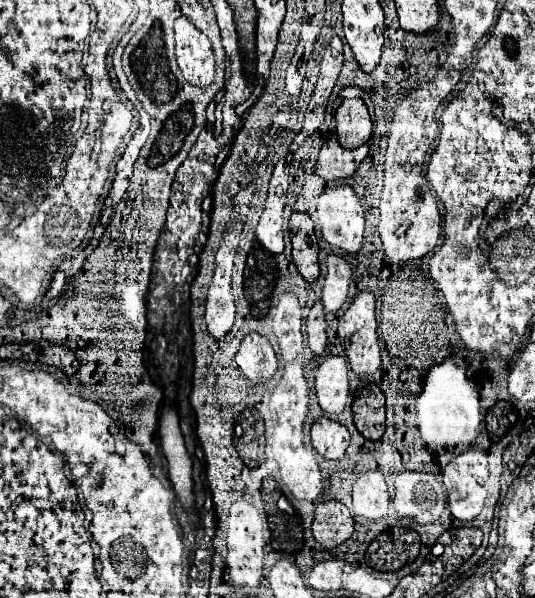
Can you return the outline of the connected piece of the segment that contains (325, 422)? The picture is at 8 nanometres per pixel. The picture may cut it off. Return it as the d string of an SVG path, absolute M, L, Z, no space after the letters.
M319 417L311 425L313 447L325 459L343 459L343 453L349 447L349 439L351 439L351 435L349 435L347 427L333 419Z

